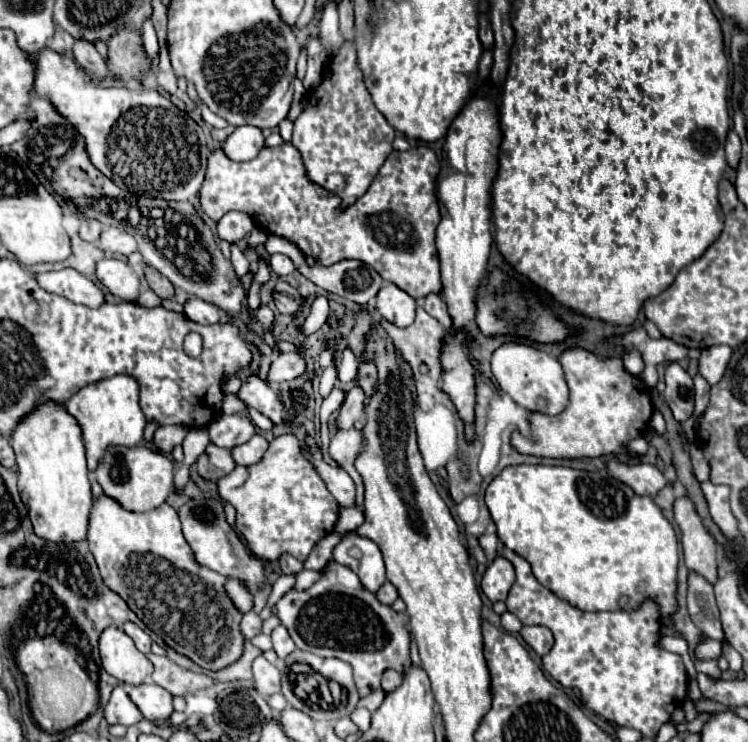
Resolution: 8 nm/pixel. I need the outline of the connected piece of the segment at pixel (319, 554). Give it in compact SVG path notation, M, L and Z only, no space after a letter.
M331 532L319 541L303 563L304 569L321 570L332 559L335 546L341 541L342 534Z

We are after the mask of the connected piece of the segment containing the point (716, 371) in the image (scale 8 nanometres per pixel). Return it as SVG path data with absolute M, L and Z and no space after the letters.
M729 345L707 347L701 351L701 357L699 357L699 373L711 385L715 385L723 377L729 359L731 359L731 347Z

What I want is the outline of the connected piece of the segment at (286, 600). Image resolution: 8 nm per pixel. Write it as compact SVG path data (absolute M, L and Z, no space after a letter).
M331 563L323 577L307 591L299 593L291 589L285 593L277 601L275 611L299 649L351 663L361 697L381 687L381 673L387 667L403 673L403 667L411 661L407 617L379 603L377 597L361 585L359 577L339 563Z

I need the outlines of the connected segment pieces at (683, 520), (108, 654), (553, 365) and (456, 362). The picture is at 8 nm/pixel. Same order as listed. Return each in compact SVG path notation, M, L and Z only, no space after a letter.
M685 495L675 499L675 521L681 527L681 543L687 569L703 575L709 583L717 581L717 541L705 529L695 503Z
M109 627L99 639L103 669L127 685L141 685L153 673L153 663L135 647L123 629Z
M507 343L493 353L491 369L499 387L507 395L511 395L511 399L519 407L525 407L527 411L557 415L569 403L569 387L567 387L561 363L555 357L547 355L545 351L539 351L531 345Z
M447 339L443 345L443 355L441 355L441 363L443 363L443 391L453 399L459 417L465 423L465 437L473 439L473 407L475 407L475 369L469 363L469 355L463 351L463 345L457 339Z

